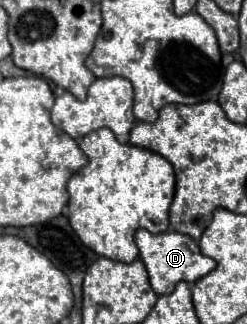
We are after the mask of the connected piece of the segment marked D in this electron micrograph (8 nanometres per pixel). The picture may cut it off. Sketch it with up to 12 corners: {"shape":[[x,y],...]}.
{"shape":[[135,233],[151,287],[167,295],[215,269],[183,233]]}

